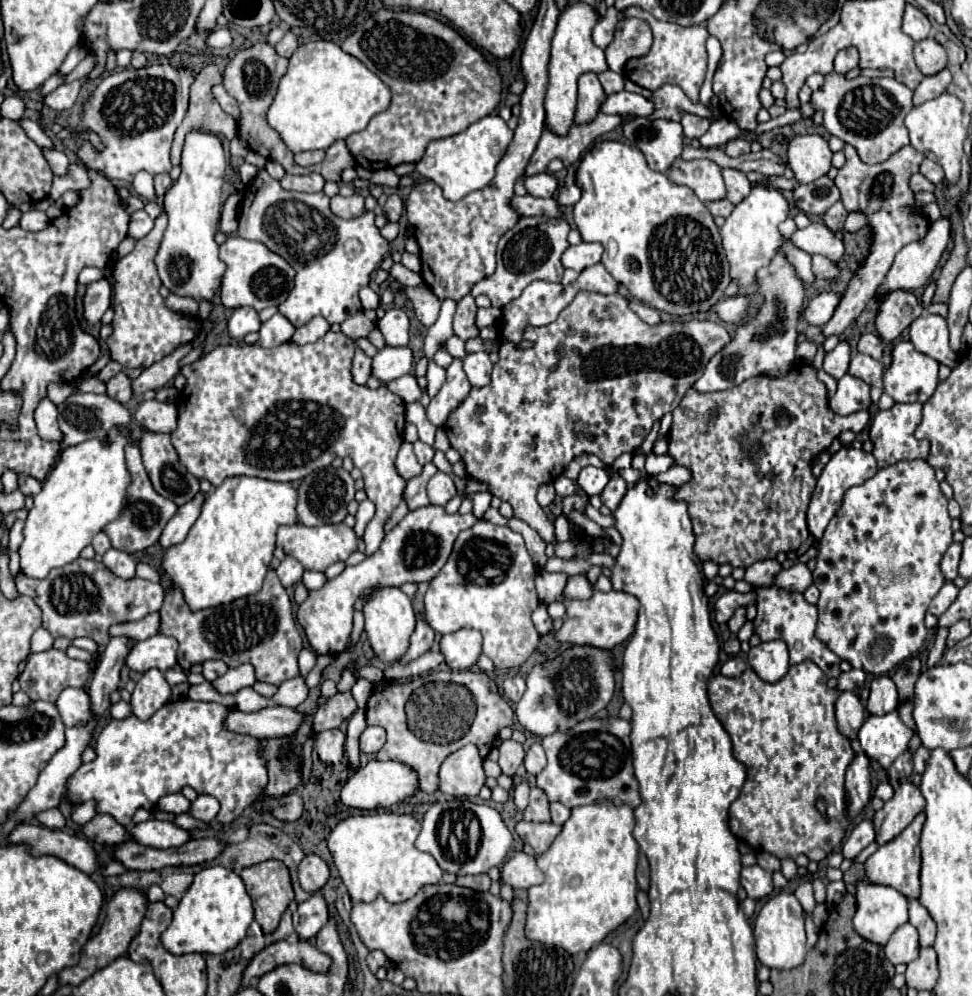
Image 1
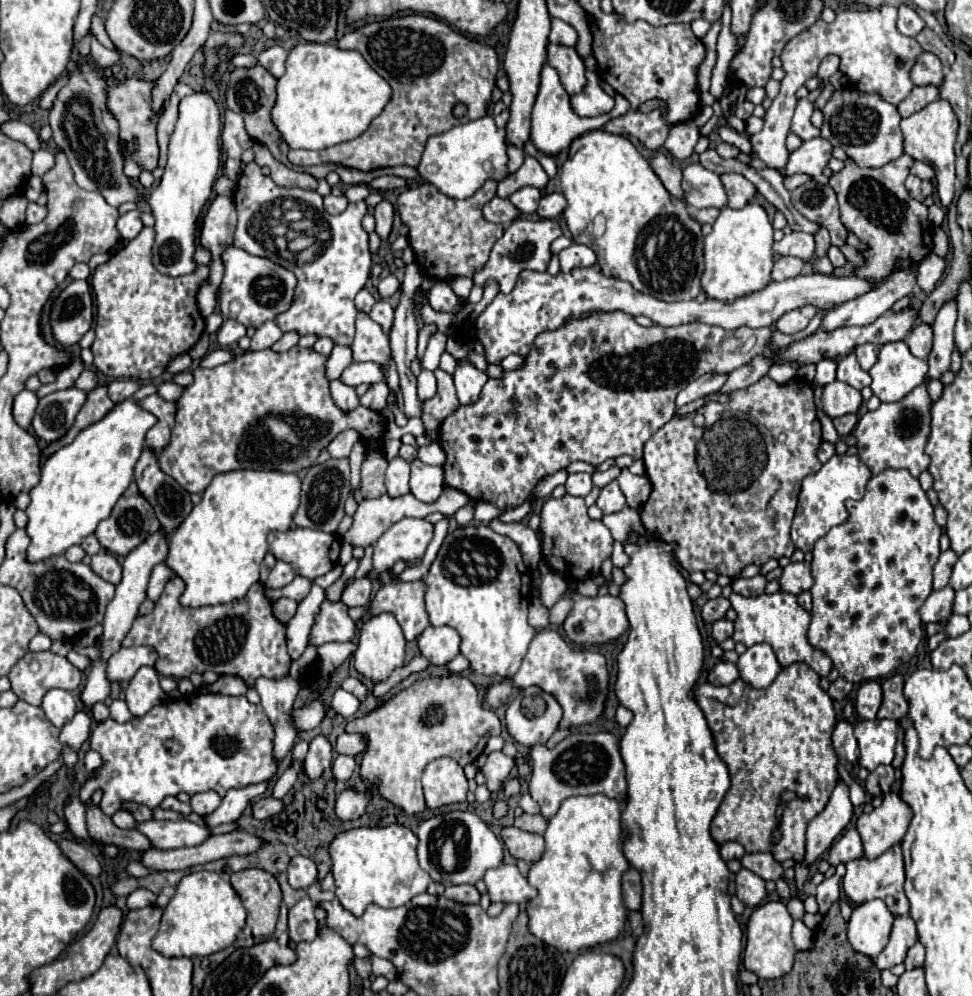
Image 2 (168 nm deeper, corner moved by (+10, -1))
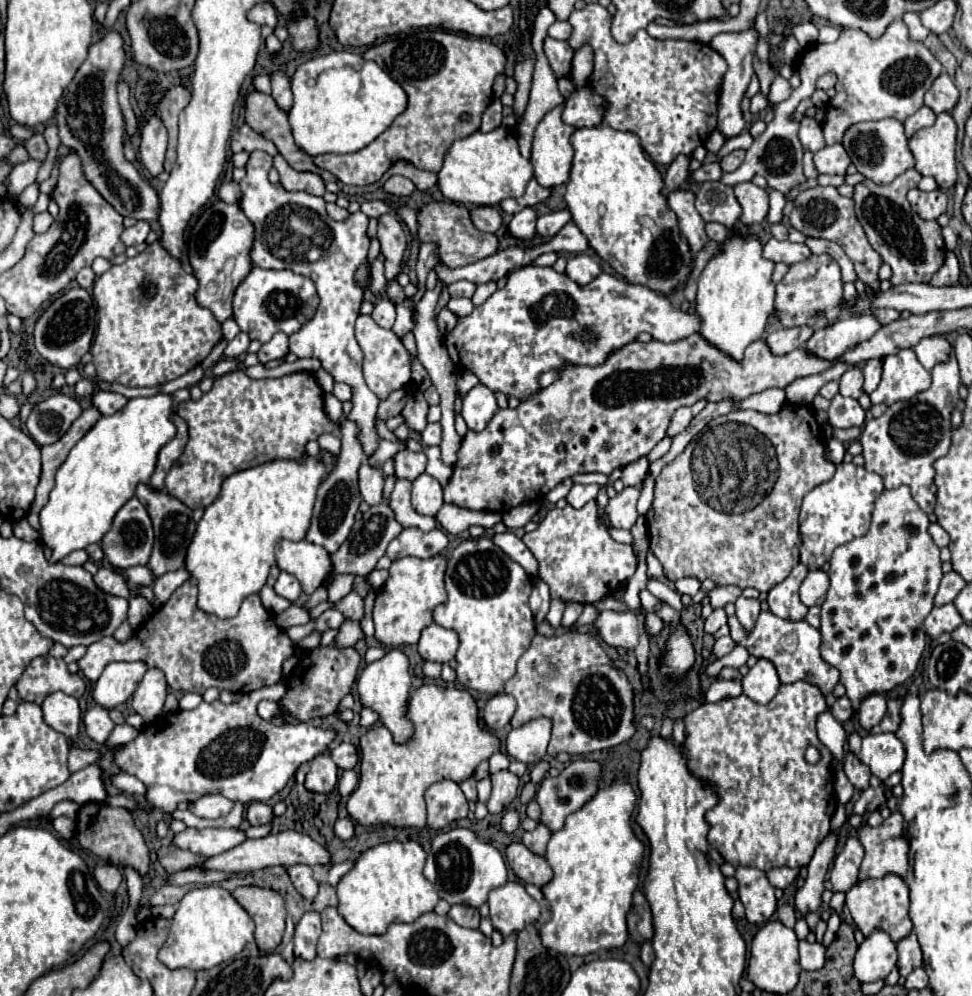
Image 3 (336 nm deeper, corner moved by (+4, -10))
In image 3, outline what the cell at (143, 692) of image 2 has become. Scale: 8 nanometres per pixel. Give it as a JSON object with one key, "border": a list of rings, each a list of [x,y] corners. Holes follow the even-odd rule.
{"border":[[[149,669],[133,693],[133,709],[147,721],[153,723],[163,717],[163,705],[167,697],[165,675],[159,669]]]}

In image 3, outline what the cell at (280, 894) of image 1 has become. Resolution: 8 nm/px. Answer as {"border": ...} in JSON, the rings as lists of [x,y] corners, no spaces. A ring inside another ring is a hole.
{"border":[[[237,887],[233,891],[237,903],[253,917],[255,921],[255,941],[259,951],[273,951],[283,937],[285,931],[285,901],[279,893],[265,887]]]}

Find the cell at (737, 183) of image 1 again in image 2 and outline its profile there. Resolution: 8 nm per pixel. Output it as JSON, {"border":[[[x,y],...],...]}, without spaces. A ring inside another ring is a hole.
{"border":[[[723,174],[721,182],[729,196],[729,208],[743,208],[757,194],[757,188],[741,174]]]}

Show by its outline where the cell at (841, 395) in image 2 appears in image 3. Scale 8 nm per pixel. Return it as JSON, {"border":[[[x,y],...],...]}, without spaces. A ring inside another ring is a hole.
{"border":[[[837,393],[837,395],[831,399],[829,423],[831,423],[833,427],[839,427],[839,429],[861,427],[861,425],[865,423],[863,407],[859,405],[857,399],[853,399],[853,397],[843,397],[843,395]]]}

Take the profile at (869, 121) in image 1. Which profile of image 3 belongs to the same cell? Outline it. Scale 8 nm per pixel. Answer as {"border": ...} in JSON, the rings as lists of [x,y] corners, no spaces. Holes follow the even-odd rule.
{"border":[[[895,119],[855,123],[843,135],[841,145],[847,149],[847,155],[851,157],[857,171],[877,185],[891,183],[895,177],[899,177],[901,173],[905,173],[907,169],[911,169],[915,165],[913,153],[907,147],[907,137],[903,133],[903,123],[895,121]]]}

